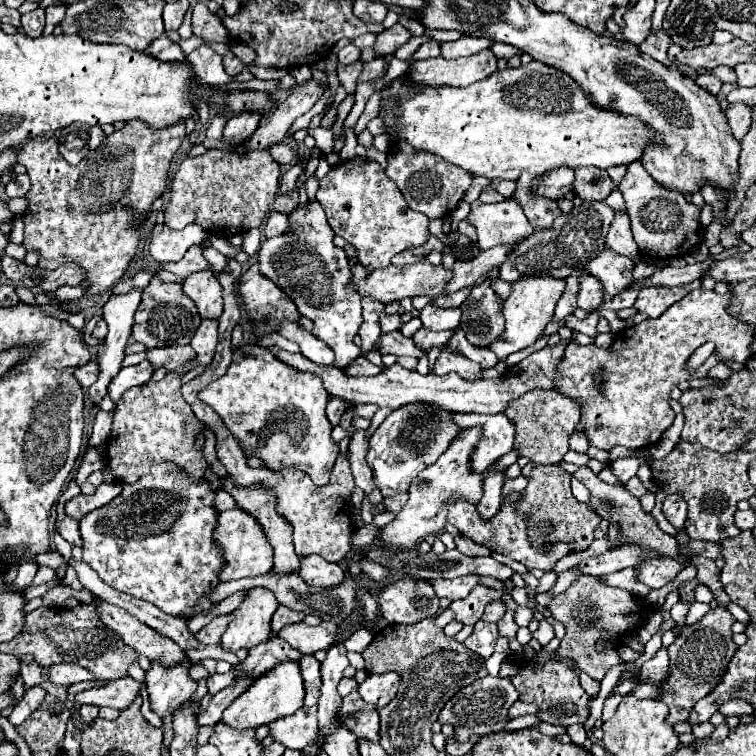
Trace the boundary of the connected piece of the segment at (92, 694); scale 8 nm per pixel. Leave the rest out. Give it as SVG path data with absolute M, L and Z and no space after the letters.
M123 677L123 679L107 683L105 687L93 687L89 691L77 693L75 703L77 705L87 703L87 705L99 705L99 707L107 705L107 707L123 711L141 695L141 689L143 689L141 681L131 679L131 677Z

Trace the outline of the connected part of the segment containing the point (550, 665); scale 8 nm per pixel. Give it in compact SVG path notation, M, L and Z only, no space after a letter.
M525 661L515 663L519 667L519 673L509 677L515 689L519 691L519 701L523 703L535 703L539 707L537 717L551 725L573 725L573 723L585 723L589 717L589 695L579 685L579 677L573 669L559 661L547 661L541 667L529 667Z

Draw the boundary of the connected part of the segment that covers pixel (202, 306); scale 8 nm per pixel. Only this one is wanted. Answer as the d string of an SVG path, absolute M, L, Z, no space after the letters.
M211 269L191 273L183 281L183 293L195 301L201 317L217 319L221 315L221 311L223 311L221 285Z

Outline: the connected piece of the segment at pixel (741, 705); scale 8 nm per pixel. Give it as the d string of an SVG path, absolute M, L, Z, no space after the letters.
M743 699L727 701L727 703L723 703L723 705L719 707L719 711L721 711L725 717L731 717L731 715L741 717L741 715L753 715L753 713L755 713L753 707L751 707L747 701L743 701Z

